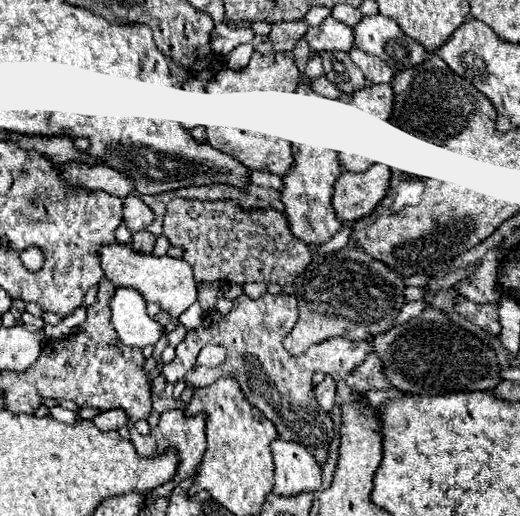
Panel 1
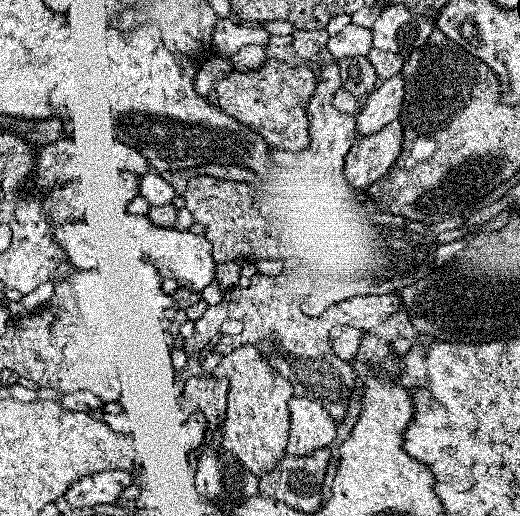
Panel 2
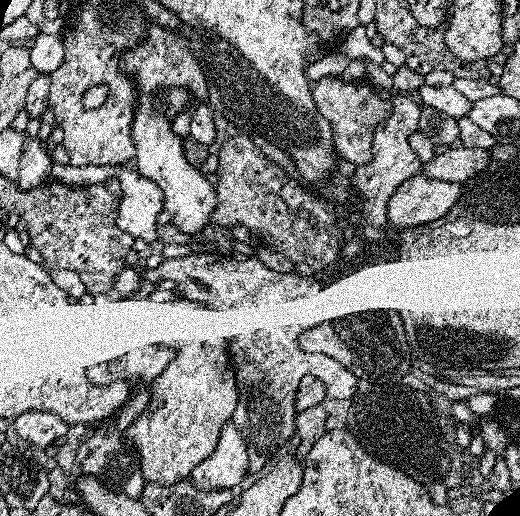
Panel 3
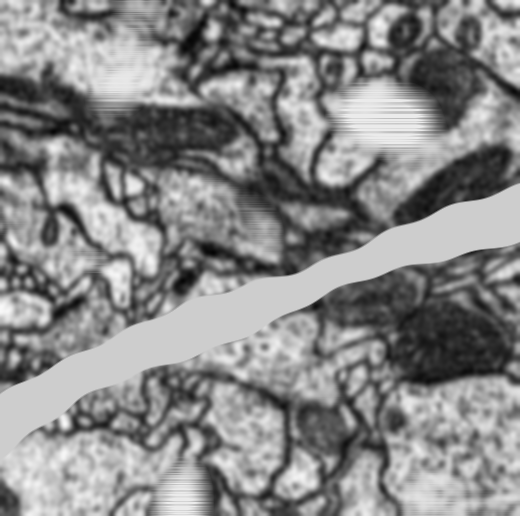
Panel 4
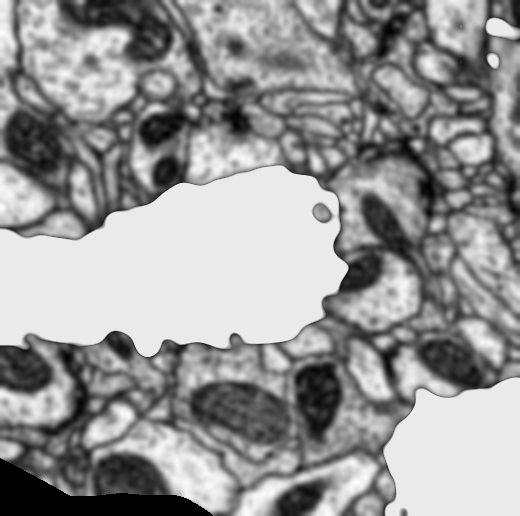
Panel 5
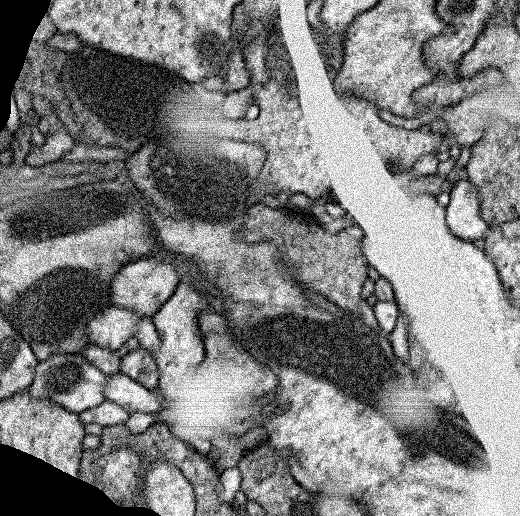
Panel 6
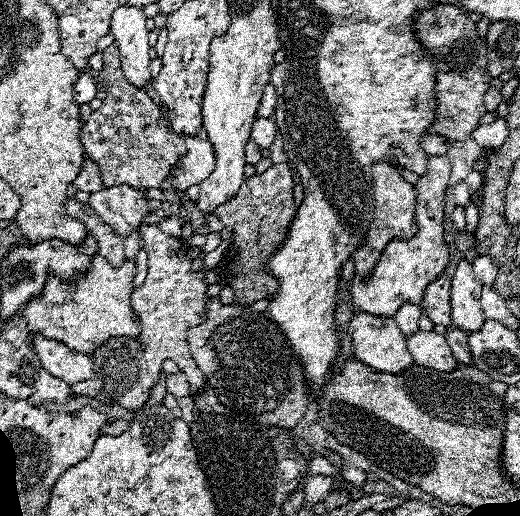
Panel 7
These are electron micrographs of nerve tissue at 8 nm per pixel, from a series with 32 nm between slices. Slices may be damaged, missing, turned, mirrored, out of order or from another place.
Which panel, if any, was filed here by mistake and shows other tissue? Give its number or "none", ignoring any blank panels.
5

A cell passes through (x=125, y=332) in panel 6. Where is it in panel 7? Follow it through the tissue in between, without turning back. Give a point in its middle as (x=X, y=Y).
(x=429, y=351)

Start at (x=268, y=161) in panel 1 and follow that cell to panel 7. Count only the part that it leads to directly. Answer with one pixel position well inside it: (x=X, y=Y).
(x=394, y=212)

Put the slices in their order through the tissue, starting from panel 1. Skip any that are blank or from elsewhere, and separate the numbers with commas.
1, 2, 3, 4, 6, 7

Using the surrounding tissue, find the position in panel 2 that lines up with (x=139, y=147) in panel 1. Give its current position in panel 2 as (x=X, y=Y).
(x=156, y=119)

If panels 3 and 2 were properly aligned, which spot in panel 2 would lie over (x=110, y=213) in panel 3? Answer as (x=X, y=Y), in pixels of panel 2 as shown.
(x=78, y=318)

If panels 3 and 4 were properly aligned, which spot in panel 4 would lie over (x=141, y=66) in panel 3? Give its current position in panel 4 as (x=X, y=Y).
(x=65, y=183)

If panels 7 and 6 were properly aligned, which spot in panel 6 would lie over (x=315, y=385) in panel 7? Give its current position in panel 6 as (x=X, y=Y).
(x=145, y=204)

